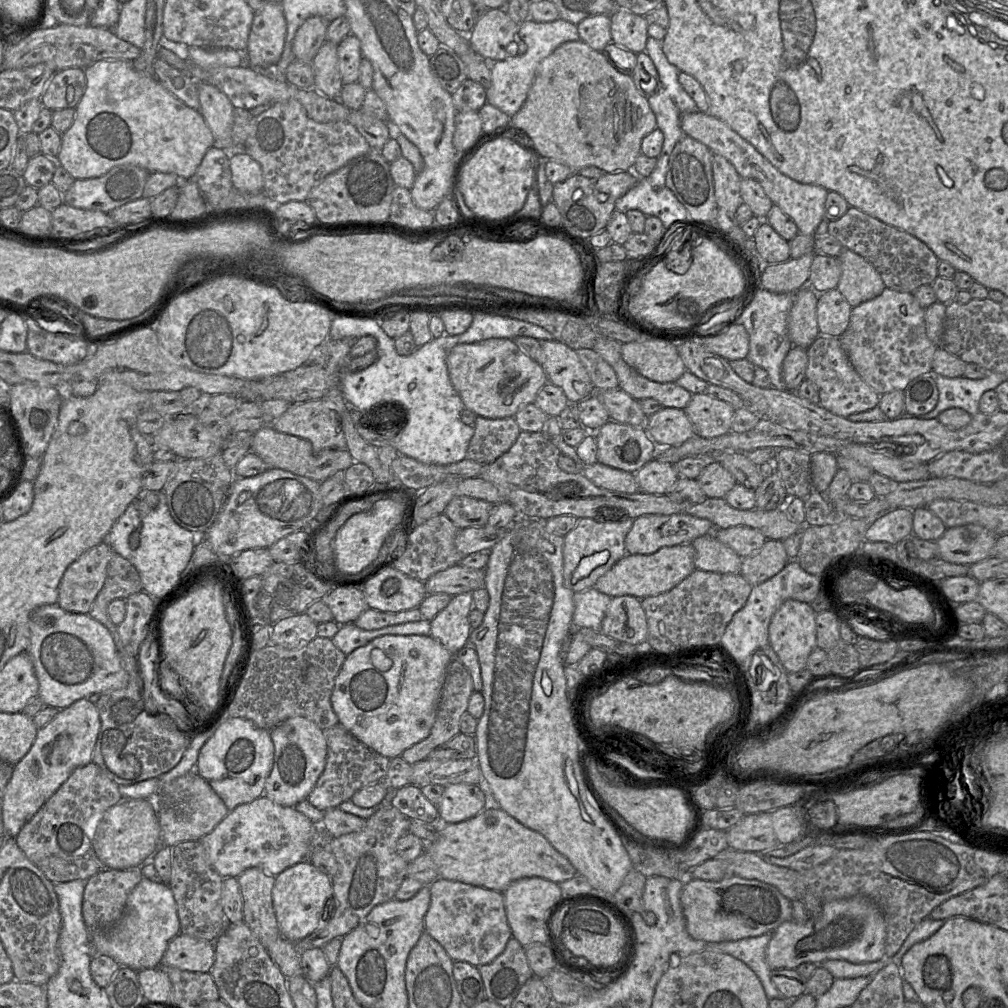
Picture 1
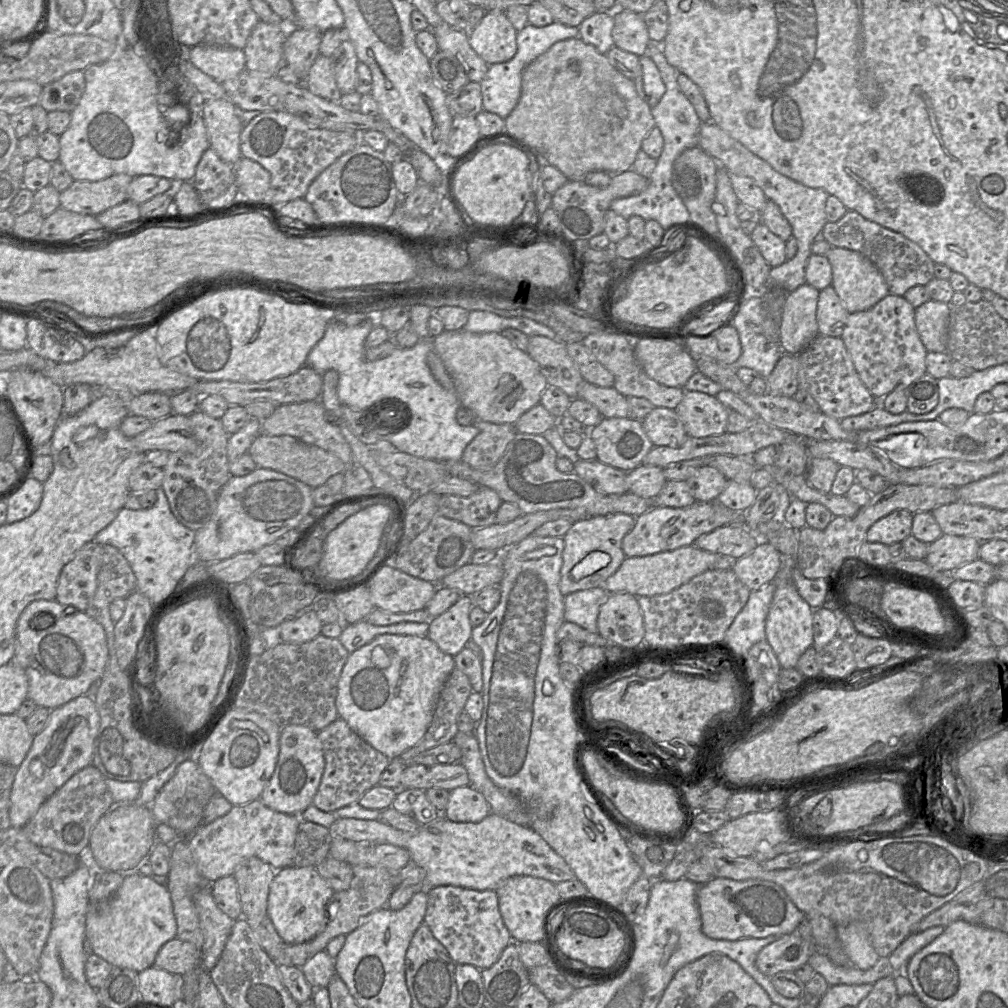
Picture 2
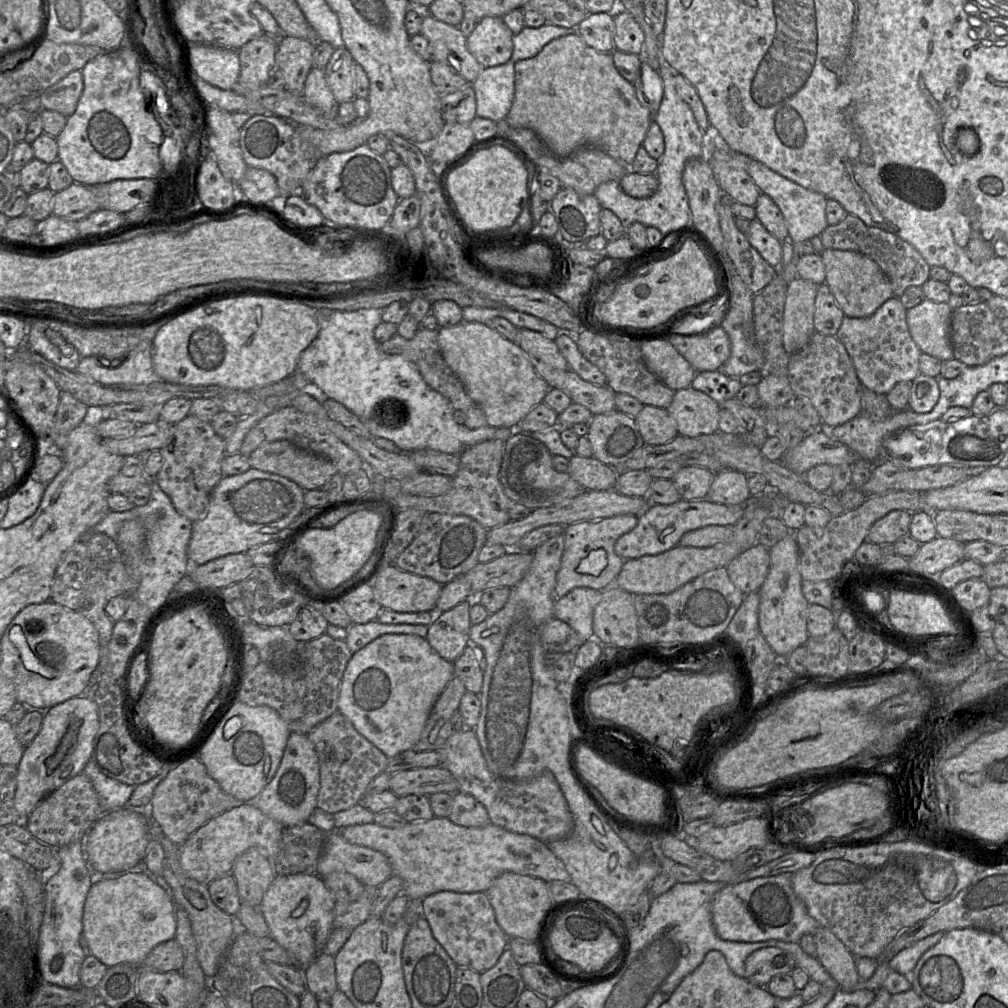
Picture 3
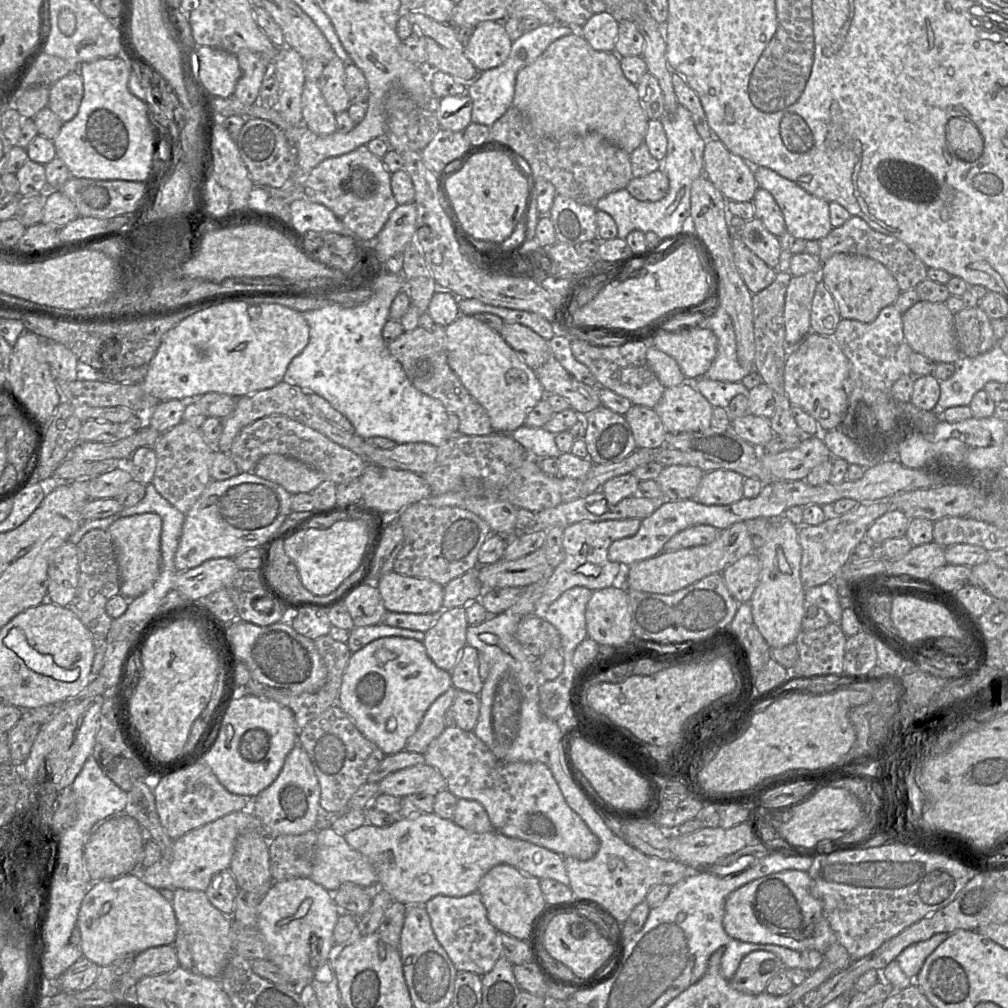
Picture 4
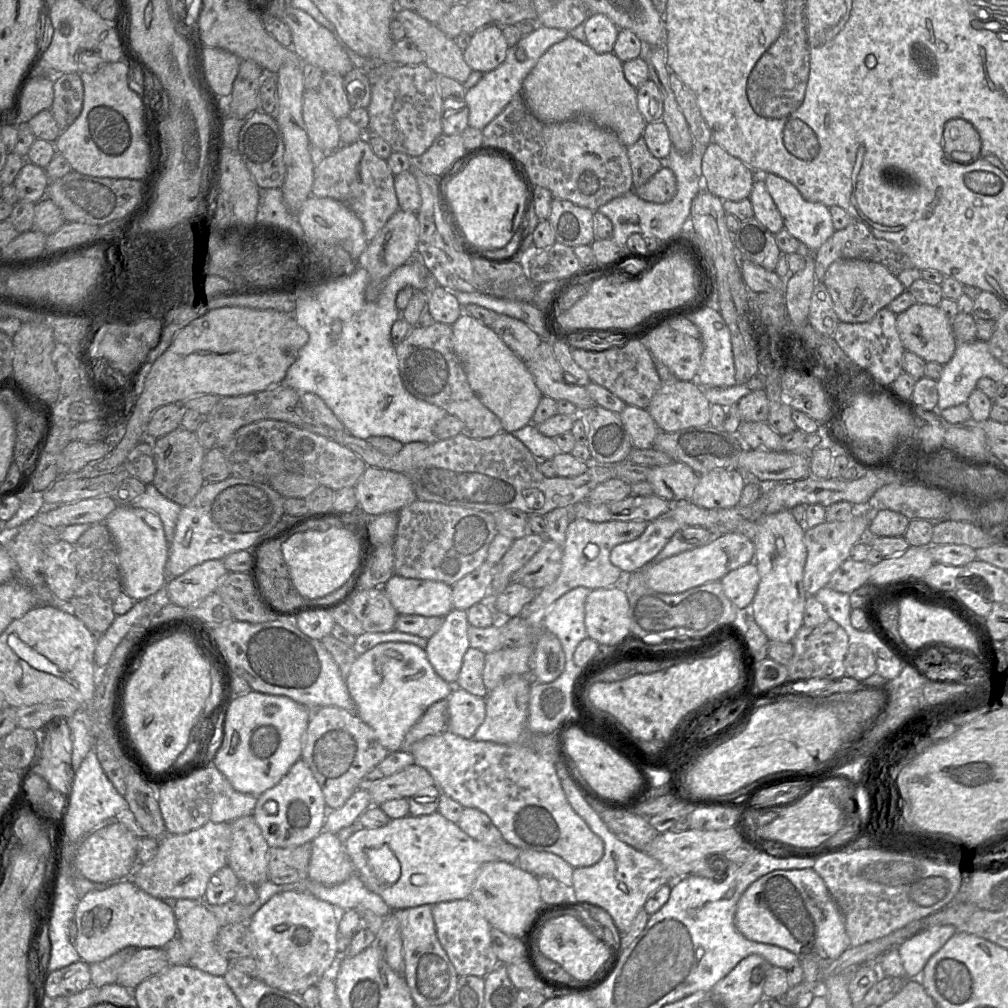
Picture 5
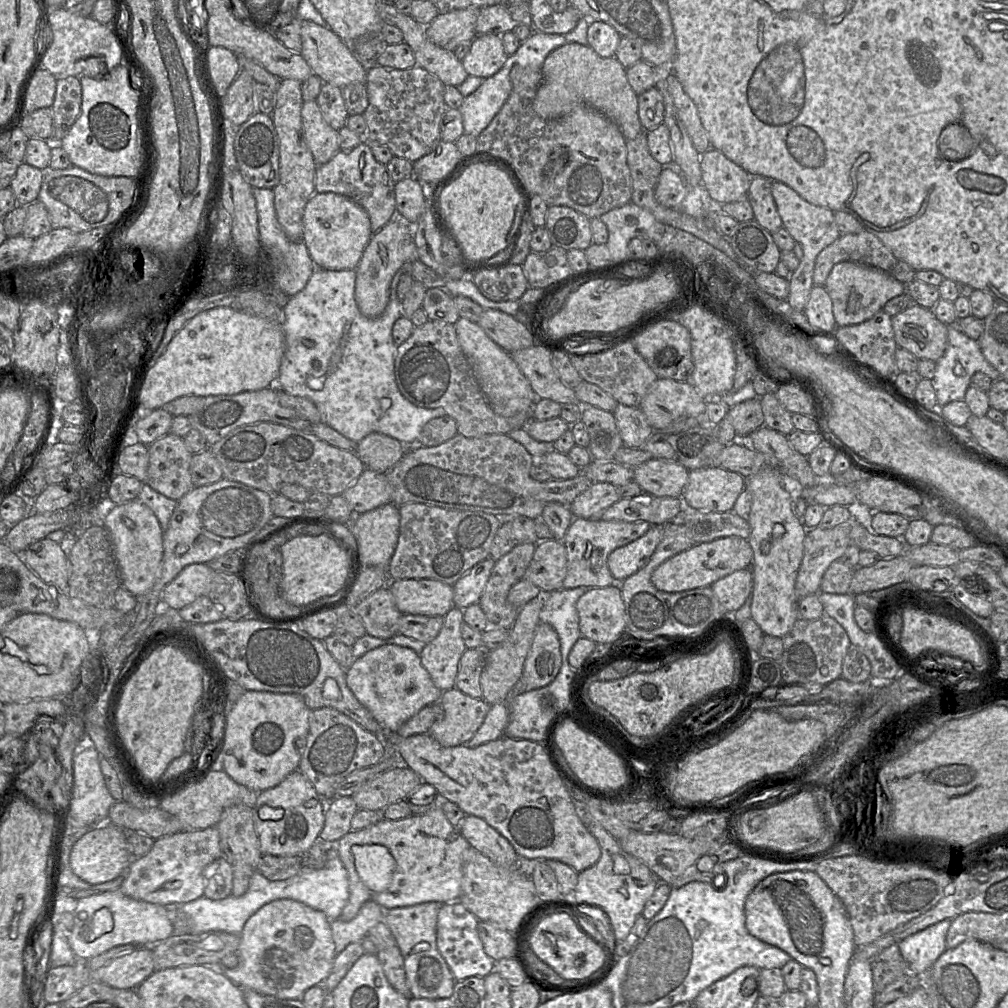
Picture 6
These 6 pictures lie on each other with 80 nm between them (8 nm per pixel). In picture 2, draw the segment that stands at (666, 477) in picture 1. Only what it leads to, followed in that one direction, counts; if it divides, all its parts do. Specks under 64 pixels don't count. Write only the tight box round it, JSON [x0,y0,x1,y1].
[627,464,666,500]

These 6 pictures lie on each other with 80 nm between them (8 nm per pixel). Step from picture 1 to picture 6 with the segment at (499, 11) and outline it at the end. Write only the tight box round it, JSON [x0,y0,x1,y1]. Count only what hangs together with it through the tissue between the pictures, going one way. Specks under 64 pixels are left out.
[462,34,507,79]

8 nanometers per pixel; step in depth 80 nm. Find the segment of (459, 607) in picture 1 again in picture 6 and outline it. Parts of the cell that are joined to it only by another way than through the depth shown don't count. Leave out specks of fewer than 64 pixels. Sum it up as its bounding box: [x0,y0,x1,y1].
[420,607,467,691]

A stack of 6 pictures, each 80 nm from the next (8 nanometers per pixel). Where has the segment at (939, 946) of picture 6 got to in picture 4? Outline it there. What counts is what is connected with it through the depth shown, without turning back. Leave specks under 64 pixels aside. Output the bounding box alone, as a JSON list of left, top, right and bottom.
[895,933,950,979]

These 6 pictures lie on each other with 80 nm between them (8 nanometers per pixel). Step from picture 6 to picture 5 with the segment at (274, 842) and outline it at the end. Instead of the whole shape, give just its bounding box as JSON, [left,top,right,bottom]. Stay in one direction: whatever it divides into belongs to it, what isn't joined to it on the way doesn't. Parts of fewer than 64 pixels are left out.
[252,759,328,847]

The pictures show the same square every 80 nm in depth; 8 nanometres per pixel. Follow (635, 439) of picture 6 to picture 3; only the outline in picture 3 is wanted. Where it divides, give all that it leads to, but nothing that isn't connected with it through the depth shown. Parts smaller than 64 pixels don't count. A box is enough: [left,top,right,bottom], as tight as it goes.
[635,405,679,445]

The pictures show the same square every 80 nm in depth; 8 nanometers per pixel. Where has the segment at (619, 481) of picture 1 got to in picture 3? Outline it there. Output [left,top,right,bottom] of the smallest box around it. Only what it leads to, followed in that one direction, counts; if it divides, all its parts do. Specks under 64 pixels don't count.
[567,455,618,490]

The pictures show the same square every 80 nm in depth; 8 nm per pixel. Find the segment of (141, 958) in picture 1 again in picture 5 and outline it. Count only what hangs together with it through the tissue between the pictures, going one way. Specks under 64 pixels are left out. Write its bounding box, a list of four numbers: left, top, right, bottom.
[74,881,178,964]

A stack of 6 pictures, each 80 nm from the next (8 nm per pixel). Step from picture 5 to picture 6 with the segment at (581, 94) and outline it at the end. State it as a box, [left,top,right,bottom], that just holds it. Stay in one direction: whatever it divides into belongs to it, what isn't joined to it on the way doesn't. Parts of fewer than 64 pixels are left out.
[534,42,644,141]

